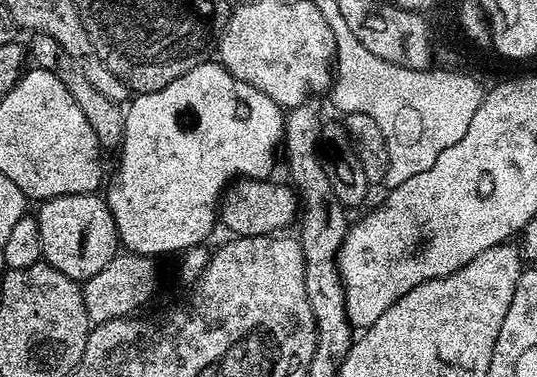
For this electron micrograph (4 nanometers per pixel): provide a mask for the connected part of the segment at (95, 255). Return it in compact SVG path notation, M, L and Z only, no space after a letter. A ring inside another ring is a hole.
M89 193L46 199L39 204L40 212L34 215L42 241L43 262L77 281L94 277L94 273L106 269L121 246L120 234L112 211L108 208L108 200L101 196L99 199L98 196Z

